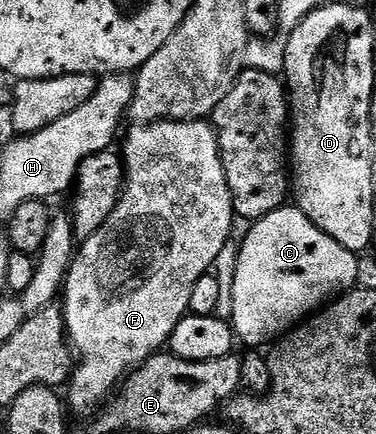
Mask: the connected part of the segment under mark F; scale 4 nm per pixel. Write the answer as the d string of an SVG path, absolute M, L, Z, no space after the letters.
M186 119L184 121L162 121L160 123L147 123L130 126L129 136L125 139L123 162L125 164L125 185L121 188L121 200L115 205L111 217L91 238L80 244L79 250L74 254L69 264L69 274L63 284L63 312L65 316L65 334L72 350L85 360L78 362L73 369L73 376L69 378L67 392L67 407L70 412L88 416L94 409L100 408L120 388L123 380L132 375L142 363L153 355L158 354L168 344L173 335L175 325L190 314L191 293L195 293L195 285L199 277L210 274L214 270L214 263L223 247L227 245L233 234L233 198L227 185L227 177L223 173L223 161L217 144L217 133L208 122L199 119Z

